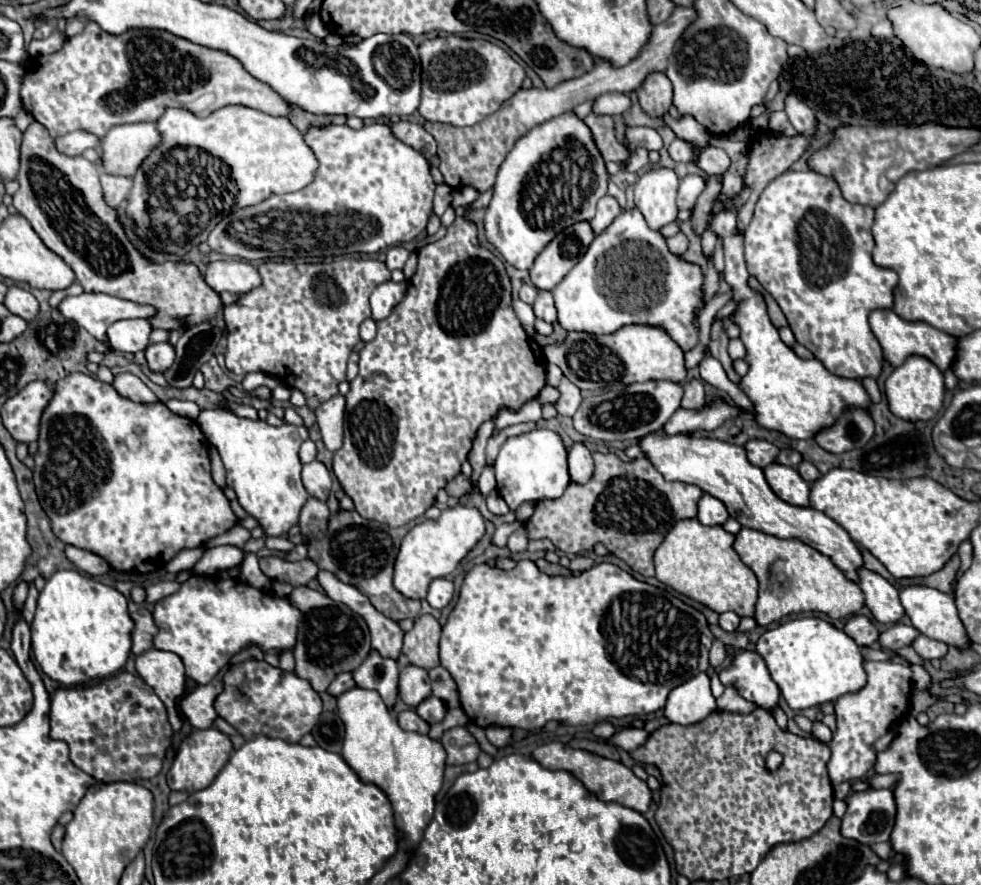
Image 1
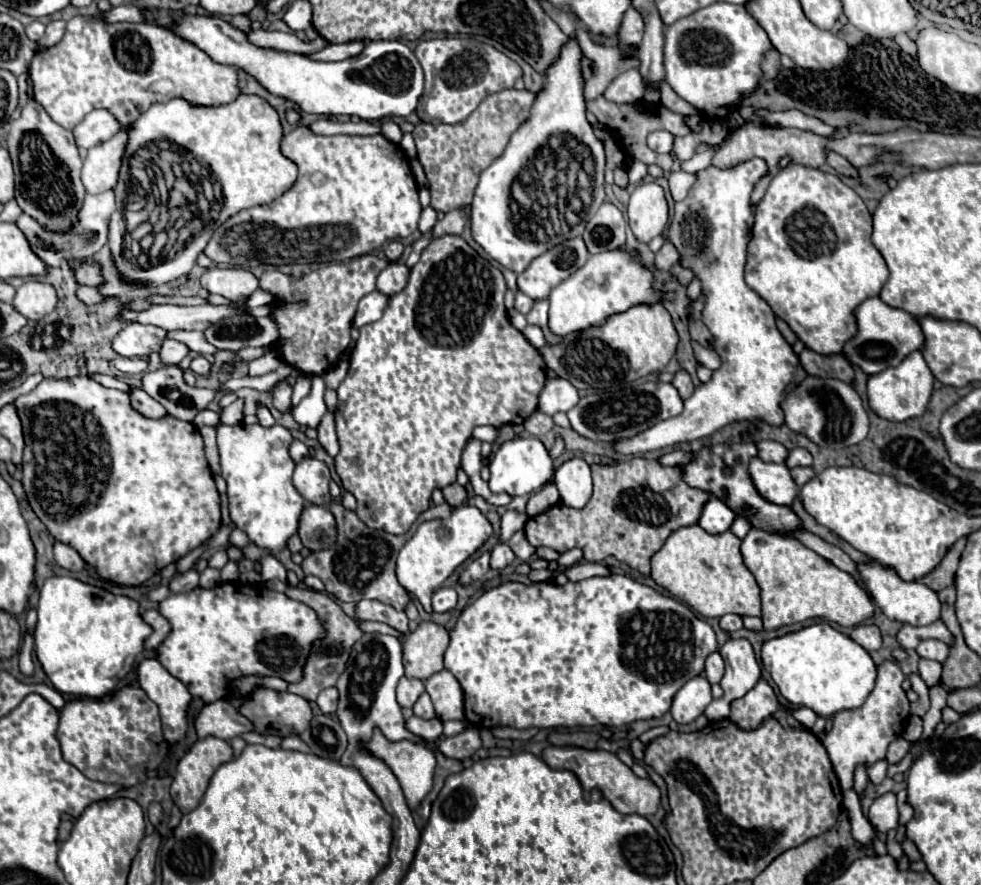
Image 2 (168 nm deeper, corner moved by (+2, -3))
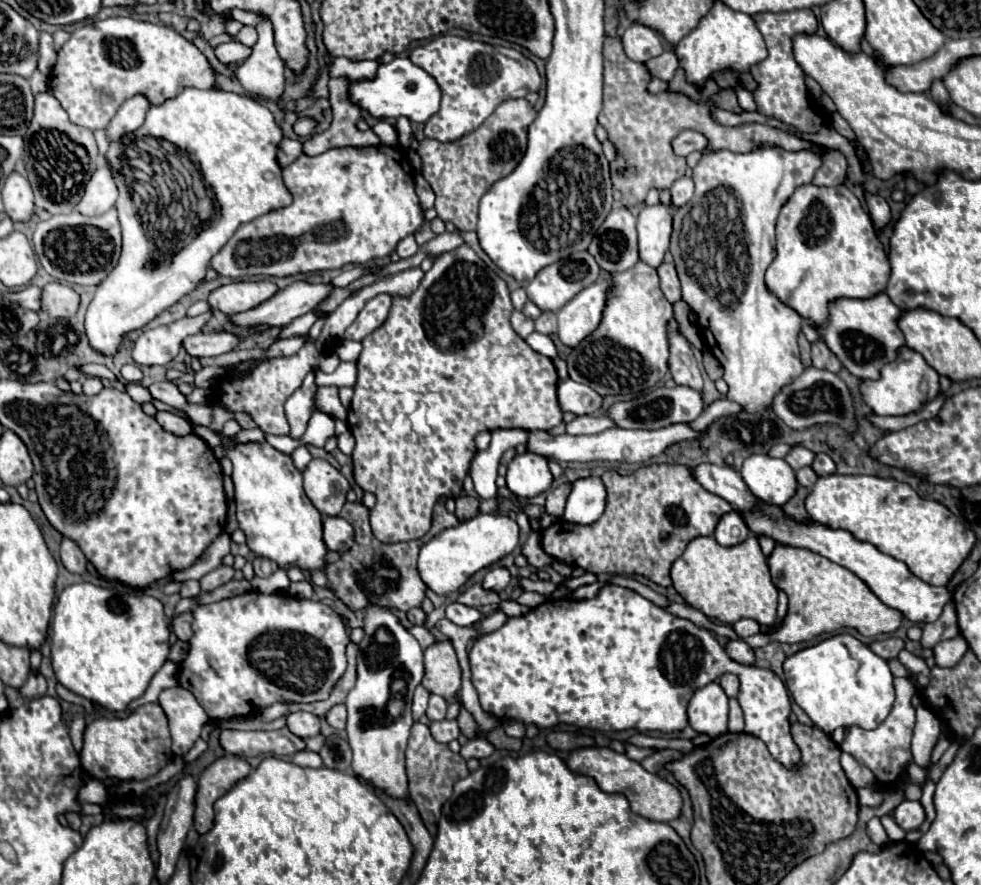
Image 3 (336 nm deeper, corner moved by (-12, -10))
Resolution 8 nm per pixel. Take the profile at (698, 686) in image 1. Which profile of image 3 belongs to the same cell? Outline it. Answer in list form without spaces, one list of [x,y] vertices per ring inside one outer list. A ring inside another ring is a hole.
[[[717,682],[699,688],[689,702],[689,724],[699,734],[719,738],[719,734],[729,732],[727,728],[727,694]]]

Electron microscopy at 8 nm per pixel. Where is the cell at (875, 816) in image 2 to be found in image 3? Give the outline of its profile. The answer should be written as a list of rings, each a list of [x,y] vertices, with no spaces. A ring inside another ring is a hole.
[[[905,800],[901,802],[895,812],[893,812],[893,818],[895,822],[903,828],[903,830],[915,830],[923,824],[925,820],[925,810],[921,806],[921,802],[911,802],[911,800]]]

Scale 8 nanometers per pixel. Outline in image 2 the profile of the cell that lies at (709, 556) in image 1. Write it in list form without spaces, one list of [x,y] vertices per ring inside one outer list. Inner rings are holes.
[[[699,525],[681,527],[669,535],[665,545],[651,557],[651,579],[671,595],[689,603],[703,617],[723,617],[727,613],[759,617],[759,585],[743,565],[739,545],[741,539],[731,531],[711,535]]]

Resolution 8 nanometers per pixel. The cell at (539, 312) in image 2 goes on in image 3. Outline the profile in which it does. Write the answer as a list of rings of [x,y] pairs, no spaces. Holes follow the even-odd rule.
[[[543,312],[537,320],[535,320],[535,330],[541,334],[555,334],[557,332],[557,316],[553,312]]]

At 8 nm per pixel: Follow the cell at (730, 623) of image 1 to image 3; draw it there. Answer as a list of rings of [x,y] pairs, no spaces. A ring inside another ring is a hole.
[[[739,620],[739,622],[733,624],[733,630],[735,630],[741,638],[747,638],[747,636],[759,634],[759,632],[761,632],[761,626],[759,626],[755,620]]]

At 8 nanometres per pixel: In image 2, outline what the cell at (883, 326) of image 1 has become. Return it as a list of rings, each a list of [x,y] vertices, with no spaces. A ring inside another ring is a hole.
[[[879,297],[865,299],[857,307],[855,317],[857,317],[859,333],[851,341],[845,343],[843,351],[845,351],[845,357],[849,359],[849,363],[861,367],[865,373],[875,375],[889,367],[897,367],[897,363],[901,363],[901,359],[905,359],[905,355],[909,355],[909,351],[923,351],[925,335],[921,331],[919,321],[901,309],[893,309],[893,307],[885,305]]]

